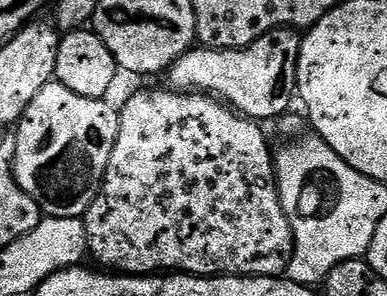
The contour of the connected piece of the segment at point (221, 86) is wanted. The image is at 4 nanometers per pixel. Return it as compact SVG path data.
M275 28L245 48L196 46L179 56L167 69L167 83L178 92L203 92L214 96L249 120L272 122L293 107L301 39L299 31Z

